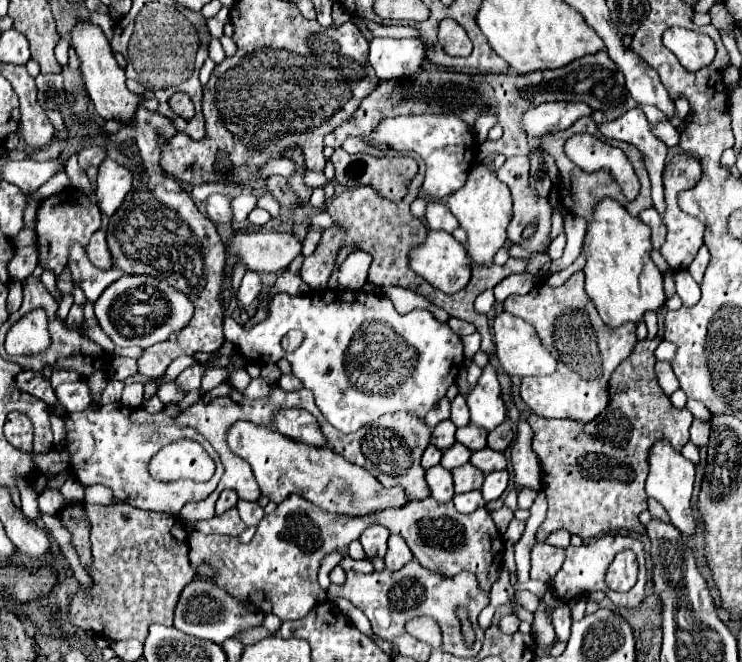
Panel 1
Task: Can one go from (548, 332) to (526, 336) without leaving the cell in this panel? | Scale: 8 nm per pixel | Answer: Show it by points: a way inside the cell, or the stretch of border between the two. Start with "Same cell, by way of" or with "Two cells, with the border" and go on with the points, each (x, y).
Two cells, with the border (504, 312), (520, 317), (520, 319), (532, 325), (538, 337), (542, 340), (544, 347), (549, 349), (549, 352), (556, 358), (556, 371)

